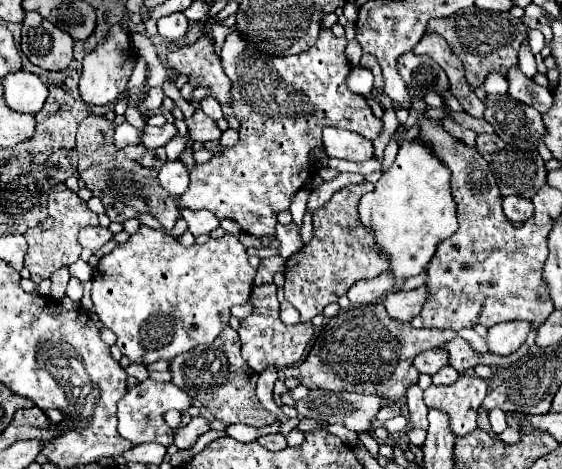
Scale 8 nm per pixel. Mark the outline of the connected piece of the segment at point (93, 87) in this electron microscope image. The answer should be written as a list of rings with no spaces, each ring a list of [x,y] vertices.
[[[112,25],[108,35],[104,37],[104,41],[100,41],[96,45],[96,49],[84,57],[84,69],[82,69],[82,75],[78,81],[82,101],[86,101],[90,105],[114,103],[128,89],[128,81],[130,81],[132,69],[136,65],[136,57],[138,55],[130,43],[130,35],[120,25]]]

